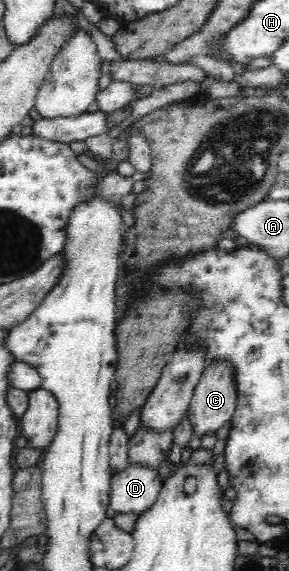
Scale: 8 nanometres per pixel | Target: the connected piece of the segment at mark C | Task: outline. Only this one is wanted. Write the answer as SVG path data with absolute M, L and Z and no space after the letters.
M226 359L214 361L205 365L202 376L194 389L187 418L192 425L192 434L197 434L200 438L205 434L215 433L226 422L230 422L236 411L236 371L230 361Z

